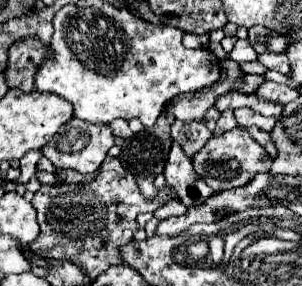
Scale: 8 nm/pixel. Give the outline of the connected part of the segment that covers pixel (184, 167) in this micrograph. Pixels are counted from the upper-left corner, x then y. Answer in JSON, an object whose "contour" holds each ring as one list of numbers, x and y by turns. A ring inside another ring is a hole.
{"contour":[[173,143,167,165,165,165,165,179,179,195,179,201,187,207,201,205,209,197,213,197,217,191,209,189,201,175,195,173,191,159,183,153,183,149]]}

